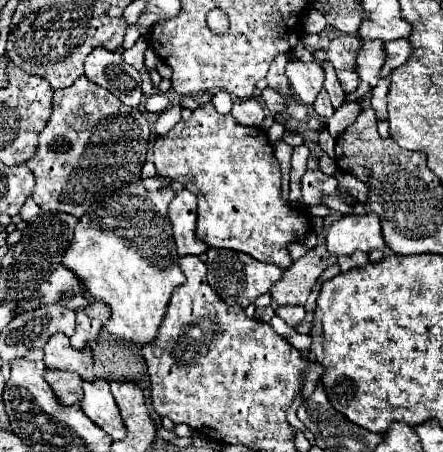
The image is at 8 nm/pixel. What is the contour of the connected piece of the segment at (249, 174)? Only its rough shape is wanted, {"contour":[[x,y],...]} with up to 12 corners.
{"contour":[[212,103],[154,143],[208,247],[288,269],[310,215],[264,129]]}

